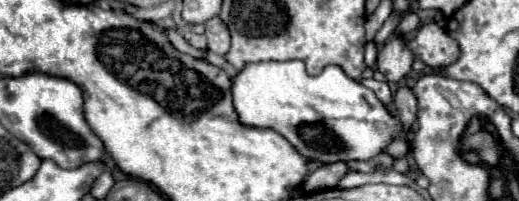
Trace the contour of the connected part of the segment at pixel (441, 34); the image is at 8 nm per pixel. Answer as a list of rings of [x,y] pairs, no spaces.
[[[436,22],[424,24],[414,38],[406,40],[406,46],[414,52],[414,58],[432,68],[448,66],[458,58],[458,44]]]

